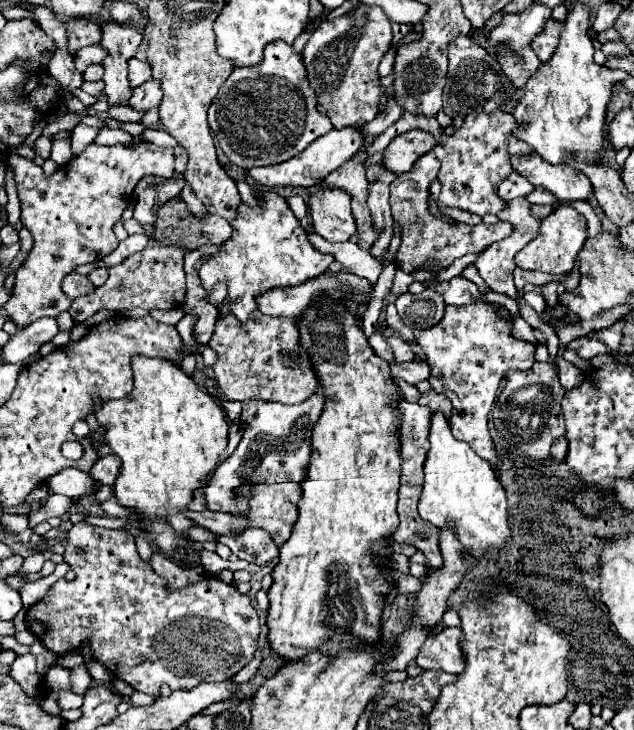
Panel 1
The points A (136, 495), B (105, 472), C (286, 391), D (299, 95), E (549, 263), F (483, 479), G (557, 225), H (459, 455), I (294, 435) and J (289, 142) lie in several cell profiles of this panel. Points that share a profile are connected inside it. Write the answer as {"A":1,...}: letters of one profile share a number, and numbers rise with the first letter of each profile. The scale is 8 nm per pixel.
{"A":1,"B":2,"C":3,"D":4,"E":5,"F":6,"G":5,"H":6,"I":7,"J":4}

